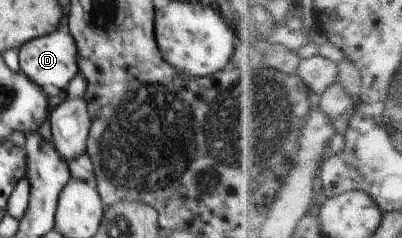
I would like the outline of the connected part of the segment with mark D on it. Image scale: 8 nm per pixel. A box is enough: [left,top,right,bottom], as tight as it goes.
[16,28,78,91]

